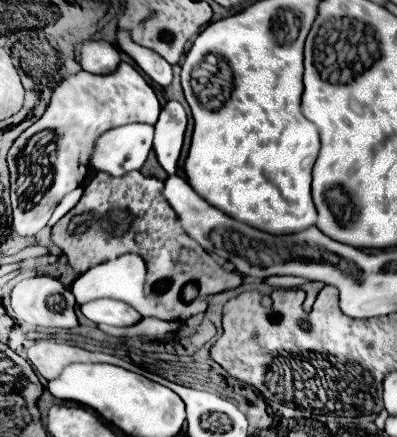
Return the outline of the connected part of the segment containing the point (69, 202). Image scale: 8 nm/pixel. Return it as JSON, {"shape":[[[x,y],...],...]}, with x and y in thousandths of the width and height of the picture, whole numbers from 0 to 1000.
{"shape":[[[196,426],[196,430],[191,430],[191,435],[181,435],[181,439],[171,439],[171,444],[156,453],[156,462],[141,471],[136,490],[146,490],[146,494],[171,490],[171,485],[196,467],[196,458],[207,453],[207,439],[212,439],[212,430],[207,430],[207,426]]]}

